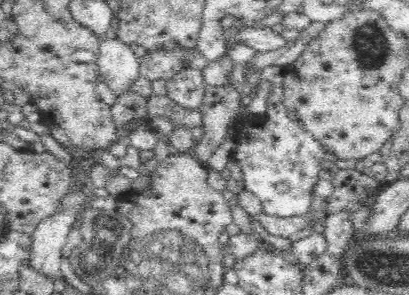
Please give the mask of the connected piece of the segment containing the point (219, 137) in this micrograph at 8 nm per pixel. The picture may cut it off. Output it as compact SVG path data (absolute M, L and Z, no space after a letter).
M235 84L204 85L204 97L201 105L204 112L203 129L205 134L190 151L194 162L206 168L208 161L216 151L221 151L221 143L232 119L240 113L241 101L239 87Z

